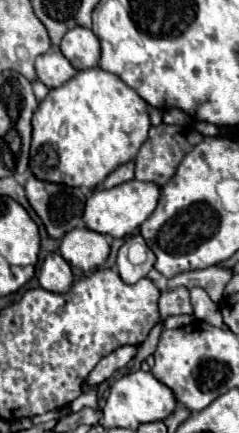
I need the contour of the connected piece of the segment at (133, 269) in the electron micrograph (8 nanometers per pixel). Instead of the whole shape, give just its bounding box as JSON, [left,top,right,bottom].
[116,240,154,284]

